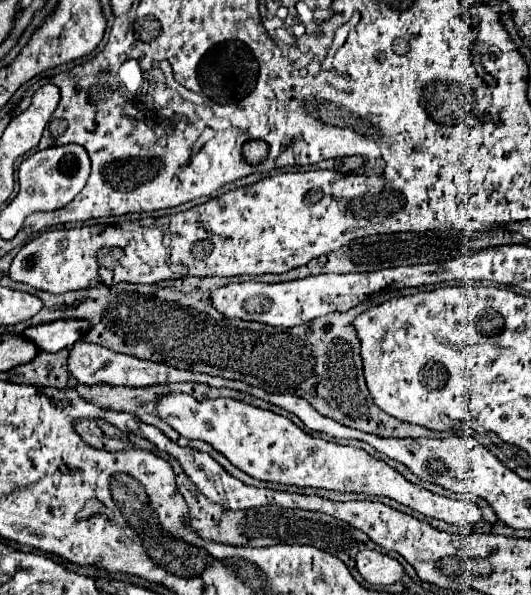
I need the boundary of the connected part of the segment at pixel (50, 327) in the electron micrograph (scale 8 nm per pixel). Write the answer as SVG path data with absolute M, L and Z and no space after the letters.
M56 320L26 328L22 336L34 342L40 352L58 352L62 348L70 348L76 340L82 338L86 330L88 322L84 320Z

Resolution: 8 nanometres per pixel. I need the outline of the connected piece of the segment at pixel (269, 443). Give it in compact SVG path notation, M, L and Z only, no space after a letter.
M170 392L156 398L156 416L170 424L184 438L198 438L212 444L236 468L256 480L388 496L424 516L444 520L448 524L468 526L478 522L478 506L472 500L452 500L432 494L430 490L408 482L384 460L376 460L360 448L340 446L336 442L314 438L298 428L292 420L270 410L254 408L234 398L214 398L198 402L190 394Z

